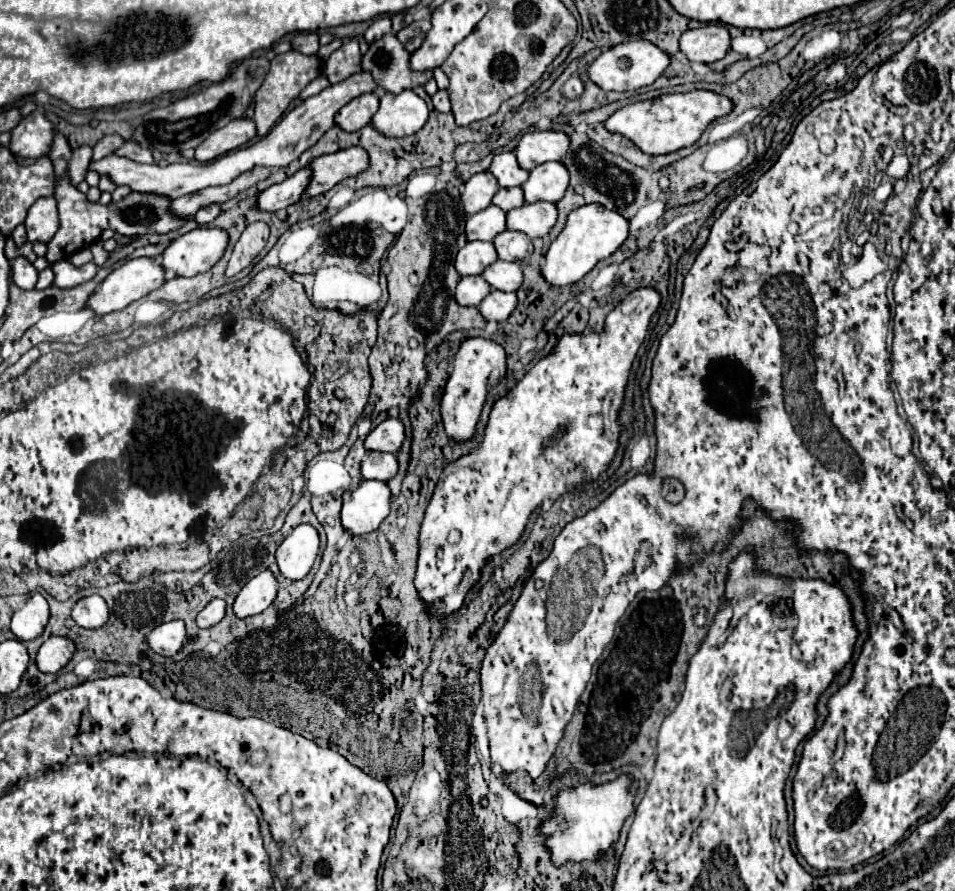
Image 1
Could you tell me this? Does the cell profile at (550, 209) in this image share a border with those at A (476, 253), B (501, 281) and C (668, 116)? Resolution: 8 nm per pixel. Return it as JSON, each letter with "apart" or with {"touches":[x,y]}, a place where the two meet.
{"A":"apart","B":"apart","C":"apart"}

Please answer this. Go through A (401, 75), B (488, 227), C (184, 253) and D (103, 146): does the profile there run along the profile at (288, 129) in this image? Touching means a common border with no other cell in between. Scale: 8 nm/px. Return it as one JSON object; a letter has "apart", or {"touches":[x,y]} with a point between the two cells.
{"A":{"touches":[372,77]},"B":"apart","C":"apart","D":{"touches":[103,157]}}

